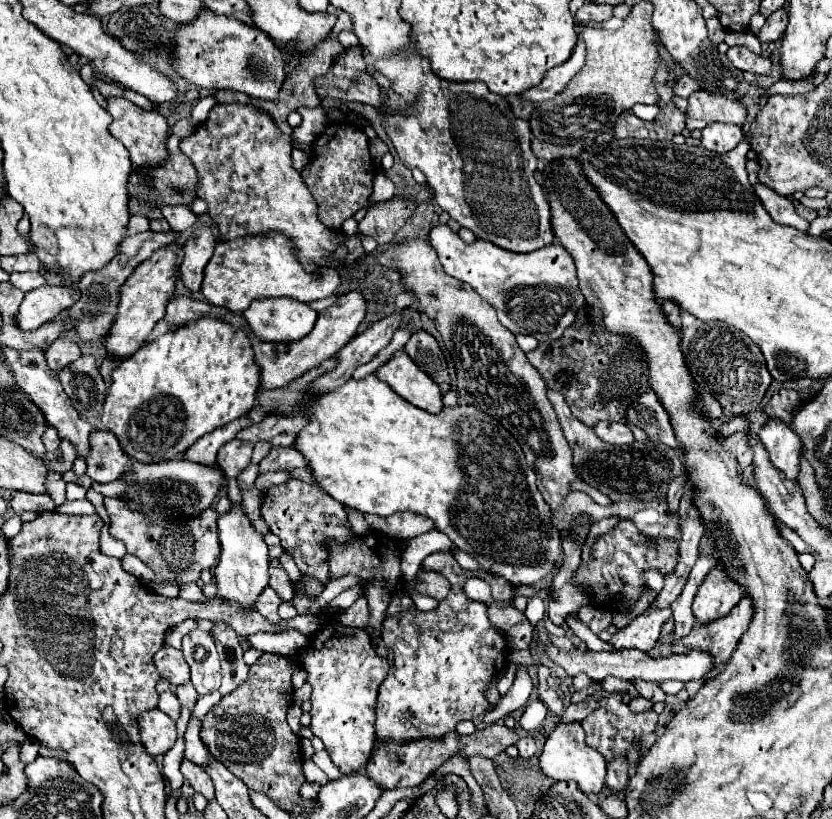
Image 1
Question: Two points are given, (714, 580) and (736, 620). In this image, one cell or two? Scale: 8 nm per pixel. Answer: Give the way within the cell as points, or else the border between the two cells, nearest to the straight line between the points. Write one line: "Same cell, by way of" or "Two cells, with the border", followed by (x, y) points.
Two cells, with the border (696, 624), (708, 625), (713, 621), (721, 620), (721, 617), (726, 617), (743, 597), (748, 596)

